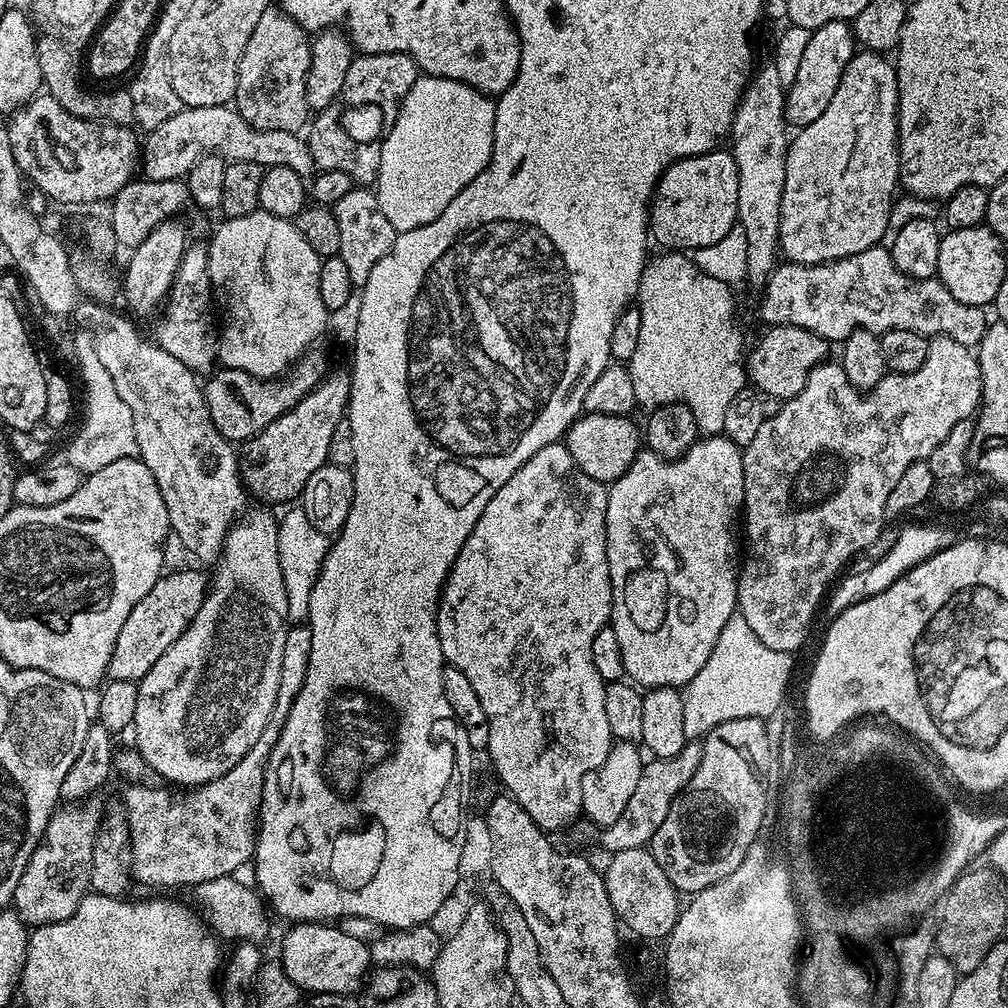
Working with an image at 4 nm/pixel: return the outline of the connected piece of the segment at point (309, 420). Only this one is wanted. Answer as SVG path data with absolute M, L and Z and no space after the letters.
M333 371L306 398L299 400L286 414L282 414L257 436L239 449L240 479L247 491L265 505L284 504L301 495L310 482L310 474L328 463L330 437L338 422L345 419L348 396L352 392L352 378L347 371Z

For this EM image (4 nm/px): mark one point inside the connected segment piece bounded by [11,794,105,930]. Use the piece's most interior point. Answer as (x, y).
(55, 882)

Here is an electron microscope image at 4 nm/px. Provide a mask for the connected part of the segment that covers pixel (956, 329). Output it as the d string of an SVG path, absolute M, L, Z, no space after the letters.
M887 247L867 248L845 260L828 264L784 262L763 285L760 316L765 325L789 324L810 330L829 342L843 342L858 328L883 334L890 330L914 330L927 336L945 336L975 349L990 323L987 311L958 302L939 279L911 280L894 266Z

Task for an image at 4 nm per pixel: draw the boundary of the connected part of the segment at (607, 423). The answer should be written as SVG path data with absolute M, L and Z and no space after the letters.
M614 414L581 415L566 433L566 443L577 468L605 486L615 485L629 475L628 467L637 463L642 452L642 432L631 424L628 416Z

